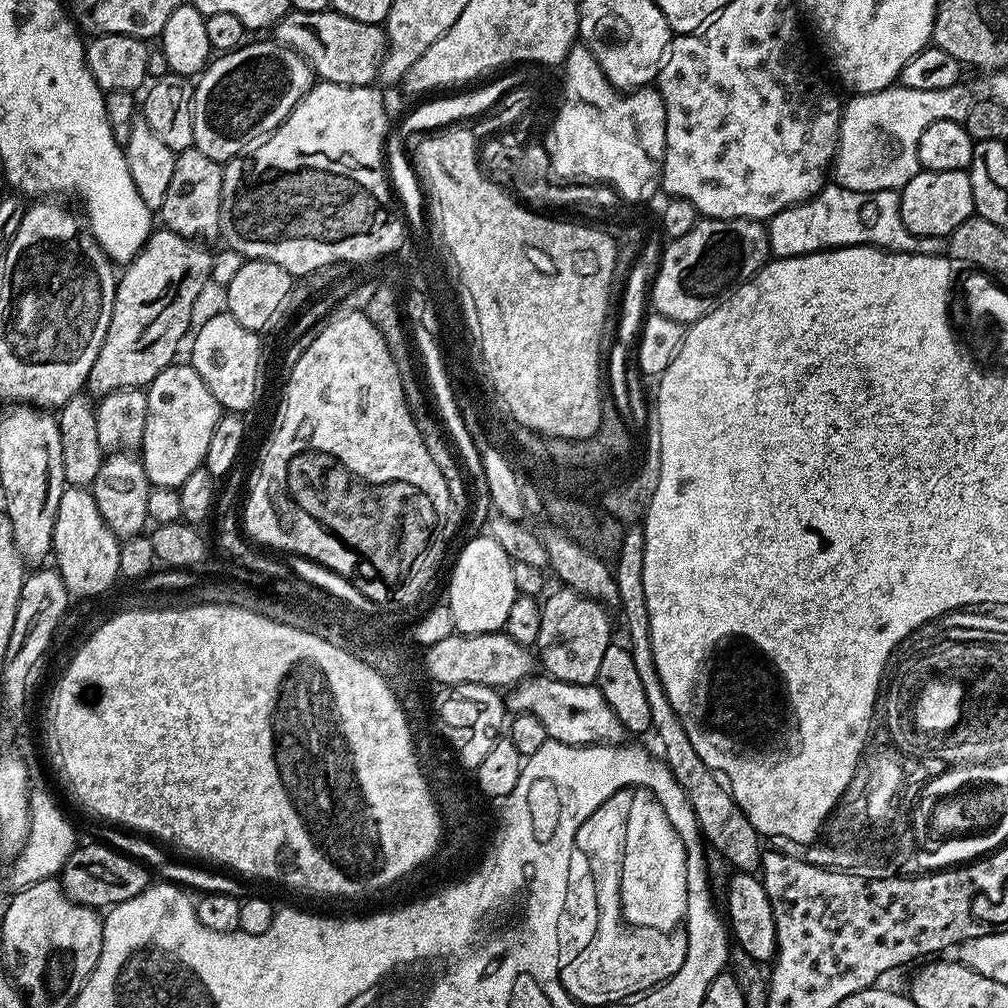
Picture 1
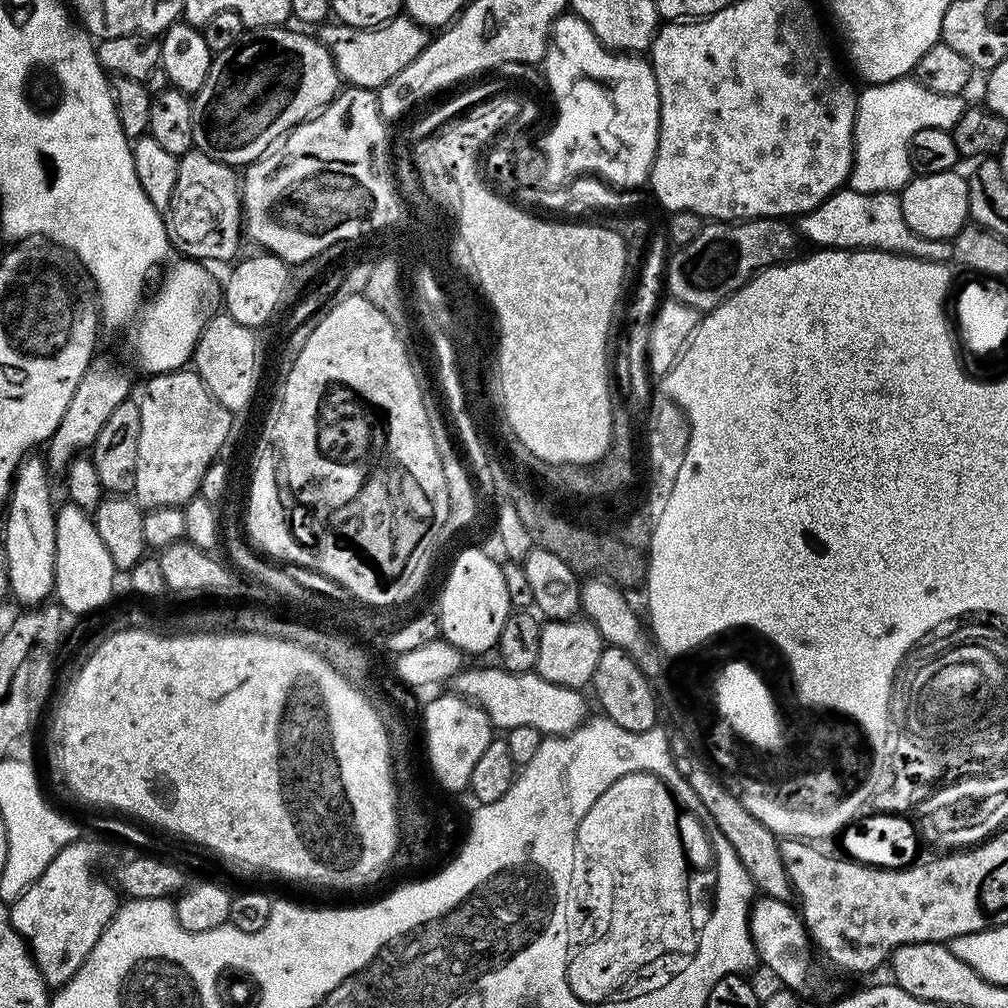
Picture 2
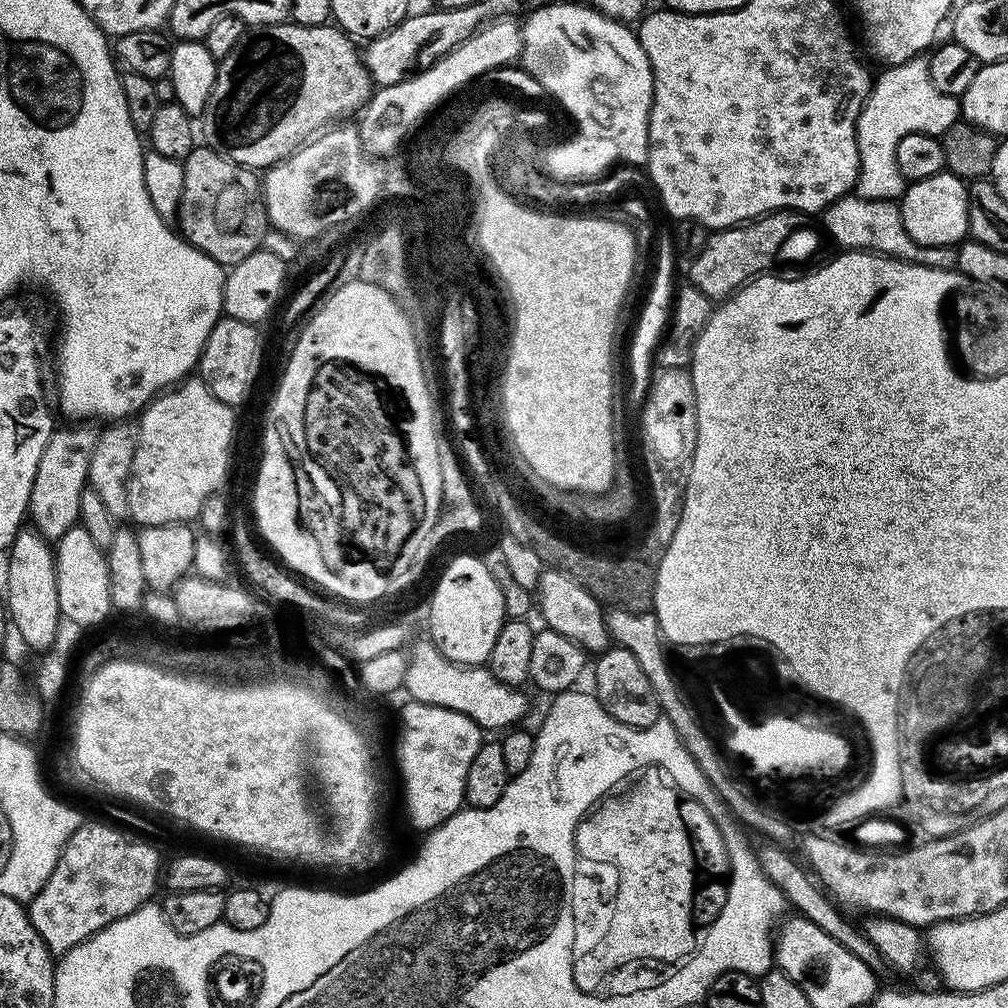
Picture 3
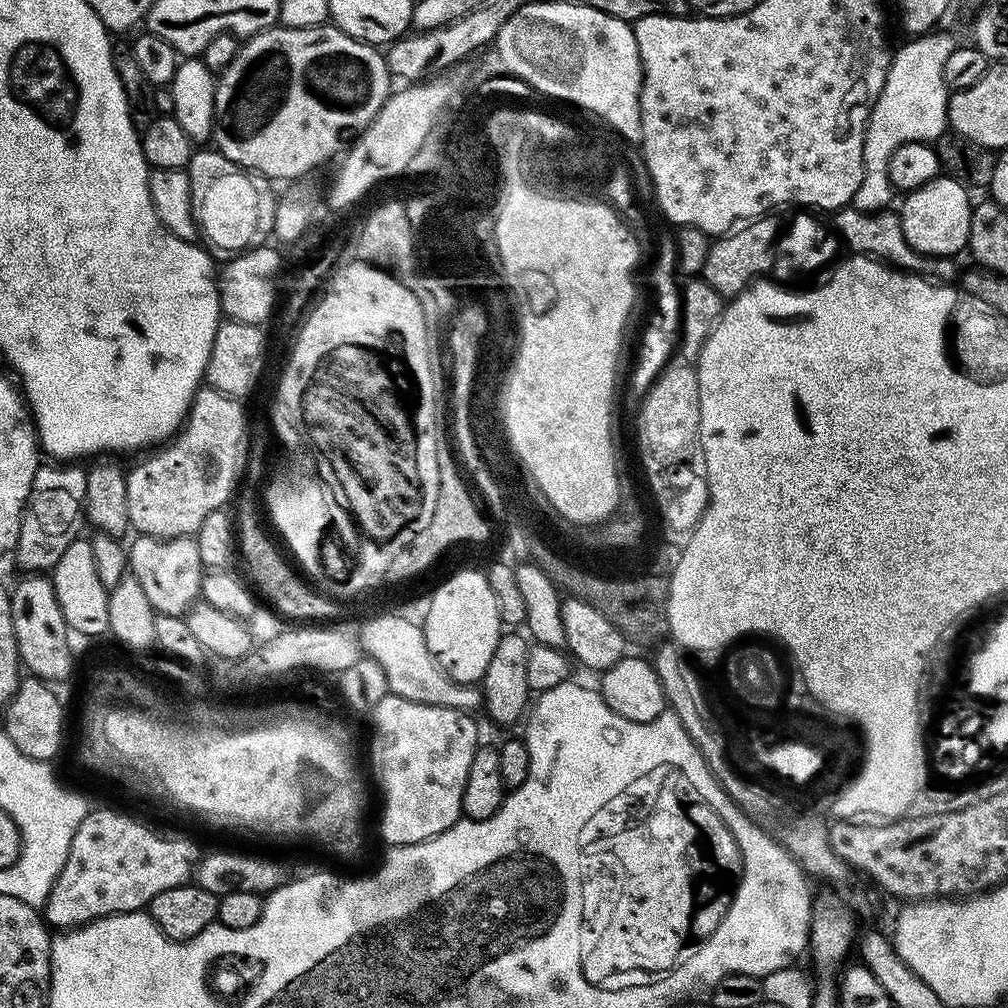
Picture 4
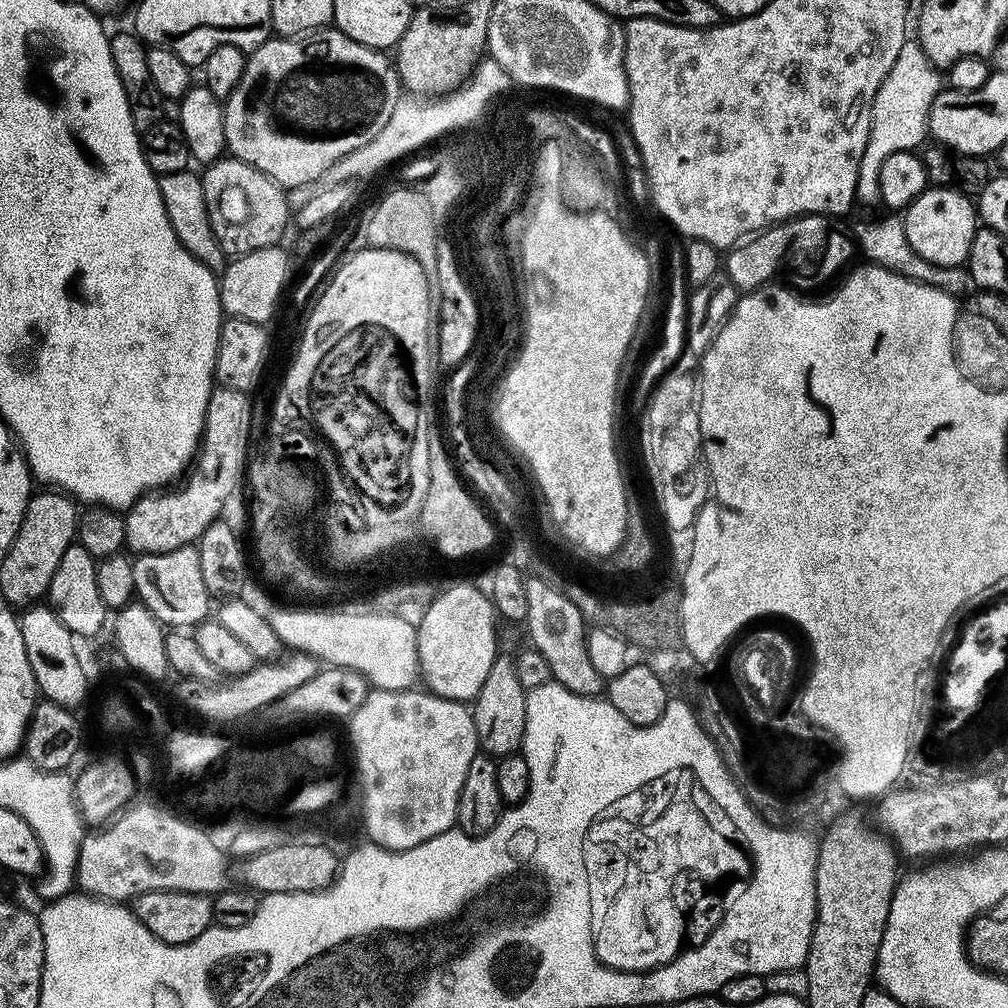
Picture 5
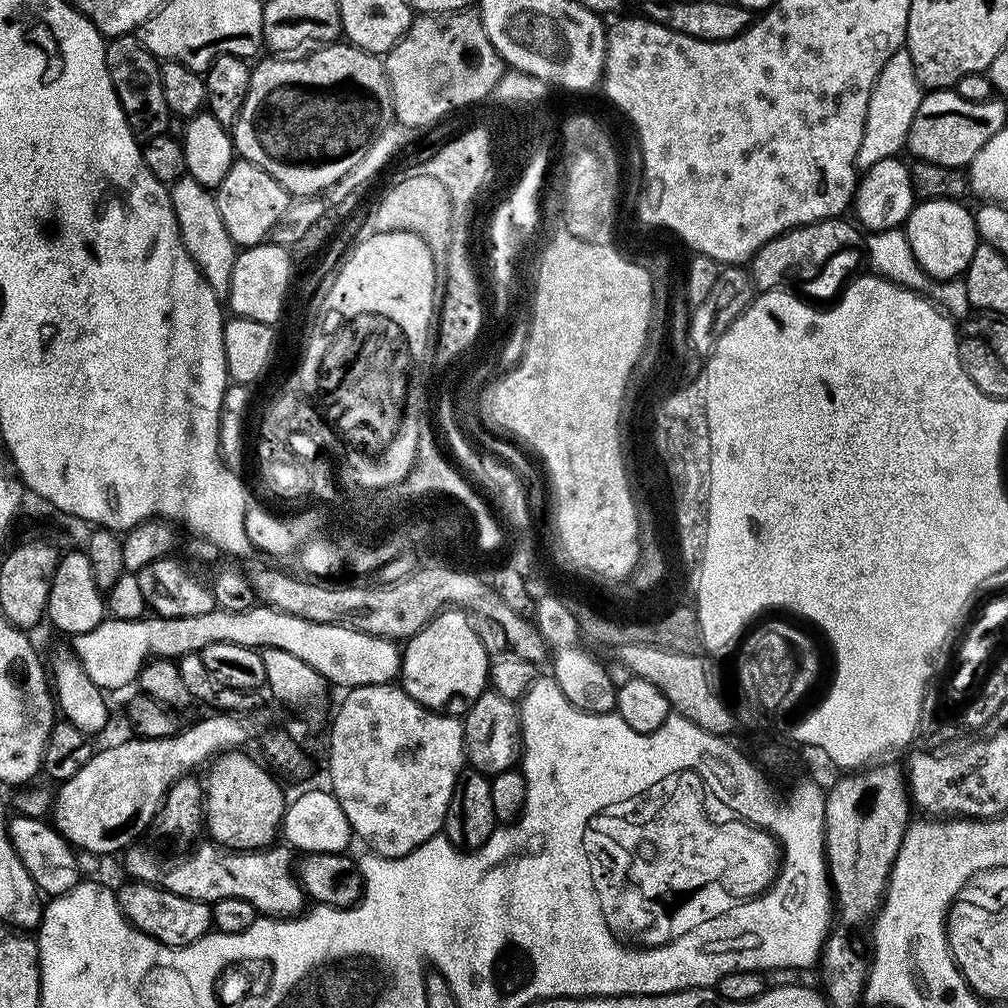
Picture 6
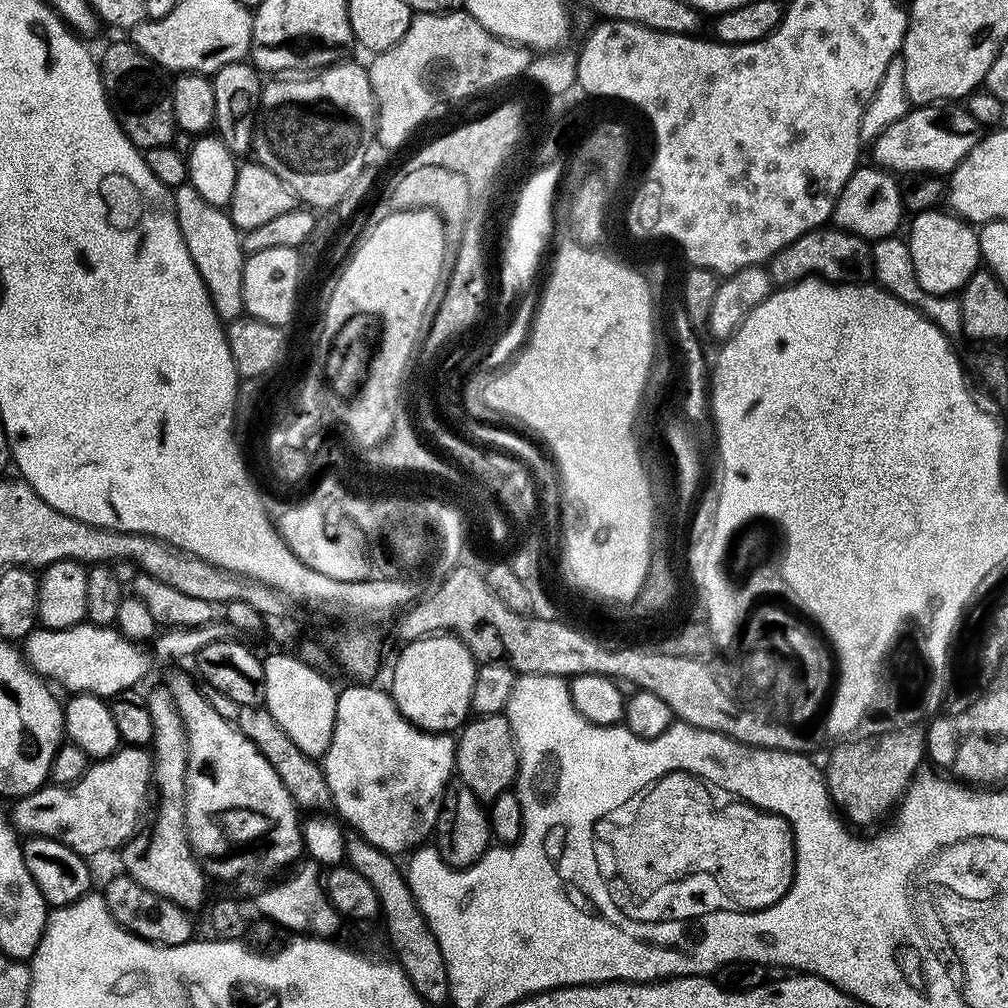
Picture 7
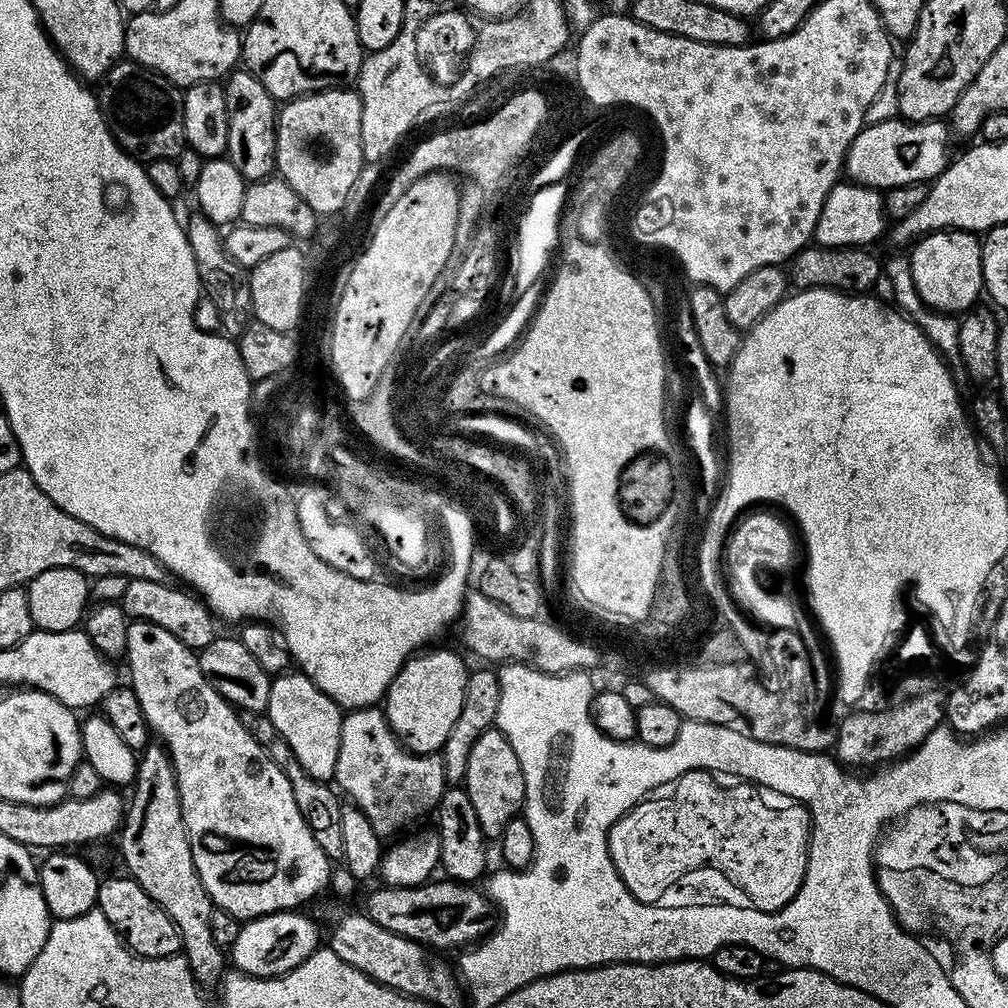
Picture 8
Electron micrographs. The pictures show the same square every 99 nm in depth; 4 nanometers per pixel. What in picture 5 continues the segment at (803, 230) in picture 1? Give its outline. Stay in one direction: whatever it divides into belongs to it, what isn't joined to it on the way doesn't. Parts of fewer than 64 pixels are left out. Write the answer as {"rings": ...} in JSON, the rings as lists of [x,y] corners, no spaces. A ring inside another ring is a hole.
{"rings":[[[896,214],[884,215],[888,216],[882,217],[881,220],[868,220],[865,224],[860,224],[854,228],[855,243],[862,256],[864,252],[865,258],[868,259],[865,261],[882,268],[888,268],[900,276],[905,276],[908,280],[918,281],[919,284],[929,284],[935,288],[940,288],[943,292],[950,293],[954,298],[960,298],[960,295],[963,297],[969,291],[969,289],[967,290],[970,288],[967,267],[951,268],[950,266],[938,266],[926,262],[926,258],[922,258],[914,250],[914,246],[910,246],[910,242],[906,238],[903,219]]]}

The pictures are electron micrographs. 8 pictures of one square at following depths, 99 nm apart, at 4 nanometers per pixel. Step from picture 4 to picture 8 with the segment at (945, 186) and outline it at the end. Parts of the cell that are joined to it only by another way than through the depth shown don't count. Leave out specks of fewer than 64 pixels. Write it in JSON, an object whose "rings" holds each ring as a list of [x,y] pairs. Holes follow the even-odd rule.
{"rings":[[[955,230],[931,232],[911,245],[910,263],[914,286],[926,306],[937,308],[939,312],[963,314],[979,301],[976,299],[984,292],[980,246],[981,241],[973,233]]]}

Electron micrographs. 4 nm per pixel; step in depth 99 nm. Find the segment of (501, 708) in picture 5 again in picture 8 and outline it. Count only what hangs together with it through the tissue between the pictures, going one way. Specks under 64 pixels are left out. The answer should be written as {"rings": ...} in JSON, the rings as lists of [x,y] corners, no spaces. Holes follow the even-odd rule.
{"rings":[[[493,726],[478,734],[478,742],[474,742],[474,747],[470,750],[470,762],[466,766],[462,787],[470,794],[470,802],[474,802],[474,814],[478,814],[478,826],[482,826],[485,837],[499,838],[507,824],[521,815],[526,790],[522,762],[518,762],[518,754],[514,754],[514,746],[510,746],[508,736],[502,734],[499,728]]]}

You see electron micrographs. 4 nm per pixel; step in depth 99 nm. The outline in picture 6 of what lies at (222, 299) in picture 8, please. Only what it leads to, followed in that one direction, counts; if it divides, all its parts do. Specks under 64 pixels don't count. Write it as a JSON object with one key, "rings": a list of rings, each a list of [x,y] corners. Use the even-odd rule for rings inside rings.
{"rings":[[[186,175],[170,185],[168,197],[174,206],[174,218],[178,222],[186,254],[190,254],[194,266],[200,271],[210,290],[214,290],[216,296],[227,297],[231,275],[234,274],[238,245],[232,241],[230,234],[226,234],[226,222],[222,222],[222,214],[218,214],[218,202],[213,189]]]}

